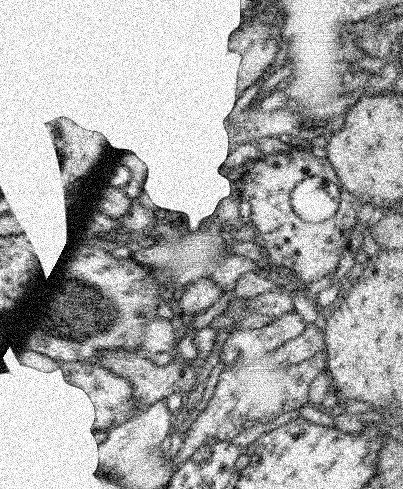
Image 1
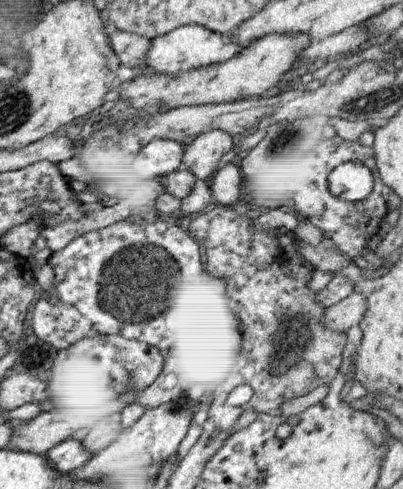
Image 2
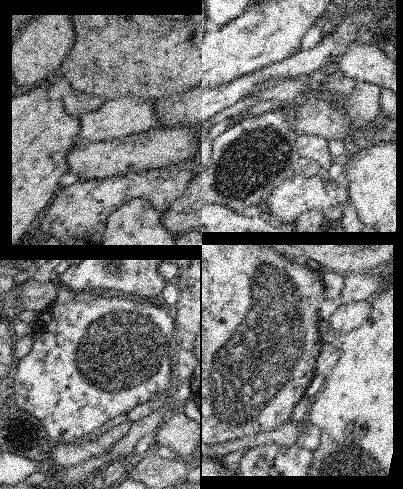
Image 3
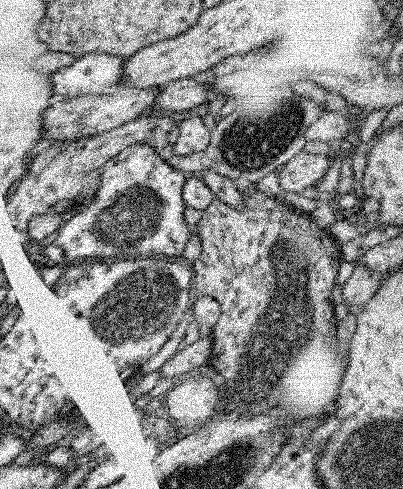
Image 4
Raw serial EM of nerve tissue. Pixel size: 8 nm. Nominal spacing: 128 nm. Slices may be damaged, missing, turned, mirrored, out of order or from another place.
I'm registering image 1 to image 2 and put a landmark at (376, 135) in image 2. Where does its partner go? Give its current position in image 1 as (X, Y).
(335, 152)

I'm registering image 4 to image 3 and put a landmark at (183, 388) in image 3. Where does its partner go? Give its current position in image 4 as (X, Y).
(196, 341)

